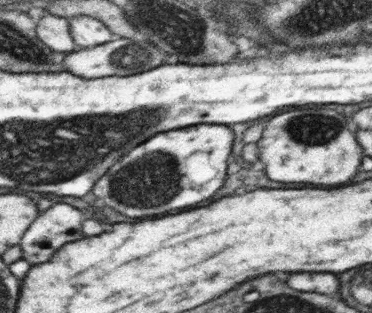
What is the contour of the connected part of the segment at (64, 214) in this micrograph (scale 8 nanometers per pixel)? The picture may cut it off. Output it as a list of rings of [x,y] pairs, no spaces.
[[[60,202],[40,212],[18,244],[22,257],[31,265],[48,262],[62,245],[85,237],[82,230],[85,218],[78,208]]]

